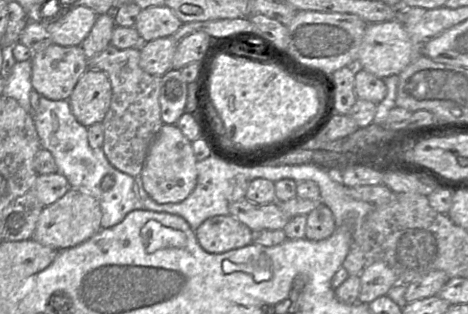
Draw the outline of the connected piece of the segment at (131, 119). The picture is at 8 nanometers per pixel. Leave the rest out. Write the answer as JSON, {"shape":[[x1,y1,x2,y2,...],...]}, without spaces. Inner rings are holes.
{"shape":[[113,45,88,59,89,68,104,71,112,86,110,107,102,121,102,150,113,167,130,176,141,174,148,148,163,125,159,104,161,77,143,71,139,61,139,48,119,50]]}

